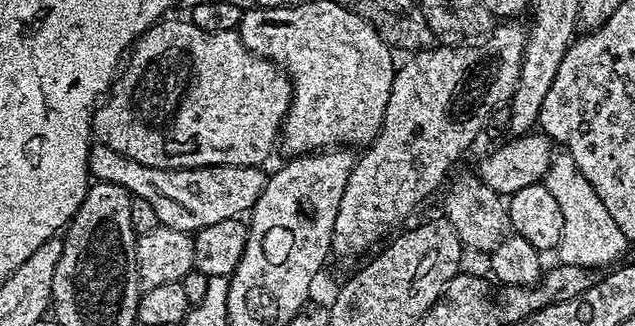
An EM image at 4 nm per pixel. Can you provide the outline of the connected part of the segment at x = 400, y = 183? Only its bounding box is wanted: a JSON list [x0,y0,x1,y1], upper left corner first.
[330,22,528,256]

